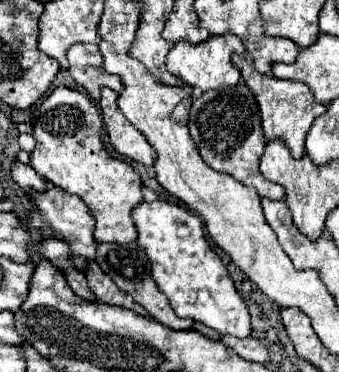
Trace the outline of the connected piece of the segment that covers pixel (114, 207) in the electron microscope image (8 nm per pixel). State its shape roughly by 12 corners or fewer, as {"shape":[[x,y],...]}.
{"shape":[[56,87],[30,165],[78,195],[98,243],[138,235],[142,179],[106,151],[96,103]]}

